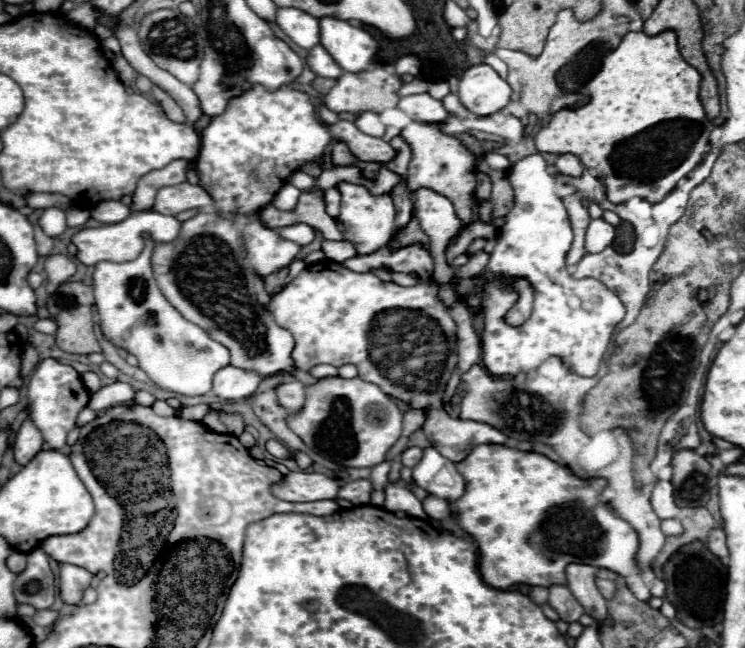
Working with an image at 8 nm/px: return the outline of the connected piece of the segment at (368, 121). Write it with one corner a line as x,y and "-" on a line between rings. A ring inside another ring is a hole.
362,113
358,119
356,119
356,127
362,131
362,133
366,133
366,135
372,135
372,137
382,137
384,135
384,131
386,131
386,127
384,127
384,123
380,121
380,117
378,117
378,113

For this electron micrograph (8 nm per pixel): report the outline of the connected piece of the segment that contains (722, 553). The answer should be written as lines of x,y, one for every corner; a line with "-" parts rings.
722,527
714,529
710,533
710,539
708,539
708,549
718,555
718,557
726,557
728,555
728,547
726,547
726,533

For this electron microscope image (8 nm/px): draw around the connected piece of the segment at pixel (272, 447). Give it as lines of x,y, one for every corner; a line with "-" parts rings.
270,439
270,441
266,443
266,449
268,449
276,459
286,459
286,457
290,457
288,449
286,449
280,441
276,441
276,439

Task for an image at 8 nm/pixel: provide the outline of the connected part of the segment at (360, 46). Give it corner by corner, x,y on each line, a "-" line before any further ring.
332,17
320,19
320,29
320,45
334,55
344,71
360,73
374,63
378,43
368,31

